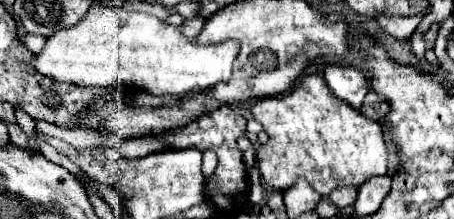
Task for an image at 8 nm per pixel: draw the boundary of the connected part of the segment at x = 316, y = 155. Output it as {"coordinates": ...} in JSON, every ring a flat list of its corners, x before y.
{"coordinates":[[320,75,304,77,292,93,258,99,252,107,252,115,264,125,264,131,270,135,268,143,260,145,258,149,258,169,264,181,278,191,286,191,296,185,298,179,306,179,314,187,314,191,326,197,334,189,360,187,370,177,384,175,388,171,388,149,382,137,380,123,366,119,364,115,360,115,360,111,348,107,348,103,338,101]]}

